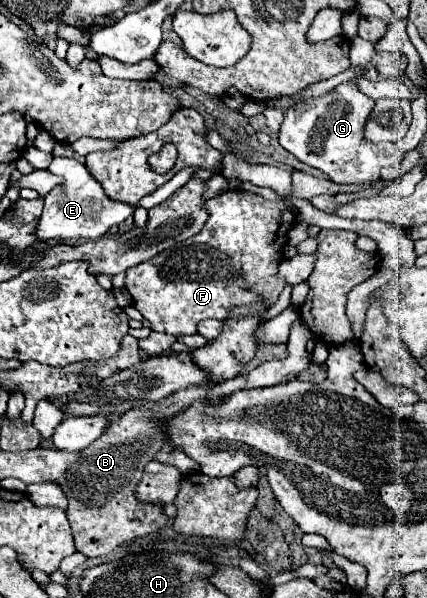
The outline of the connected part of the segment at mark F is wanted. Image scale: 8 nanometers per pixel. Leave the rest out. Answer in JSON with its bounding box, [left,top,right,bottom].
[125,189,295,337]

